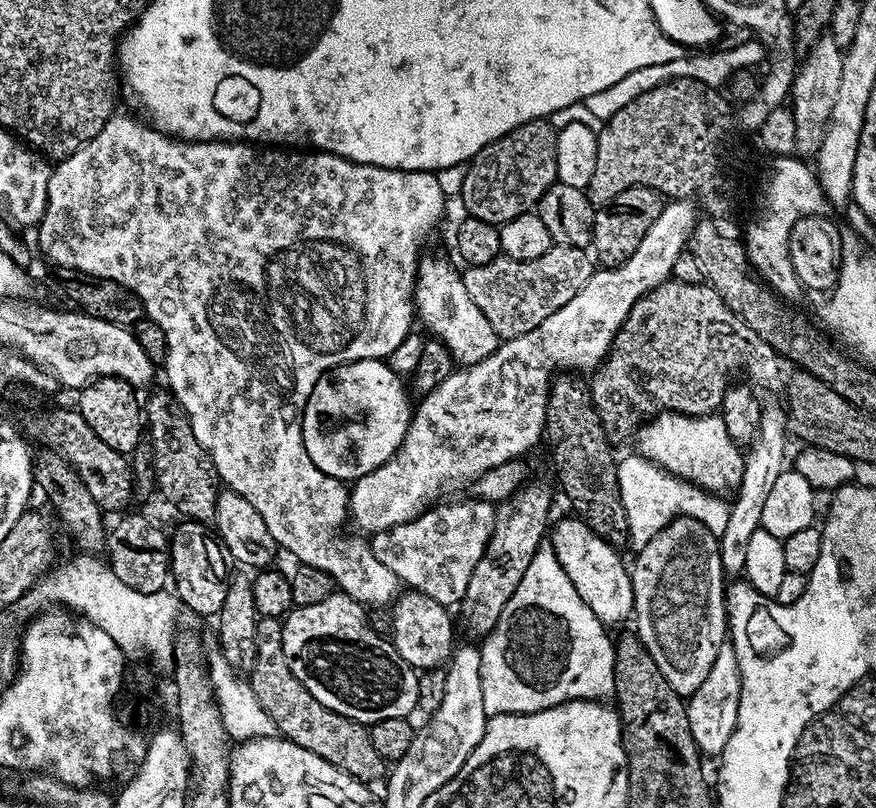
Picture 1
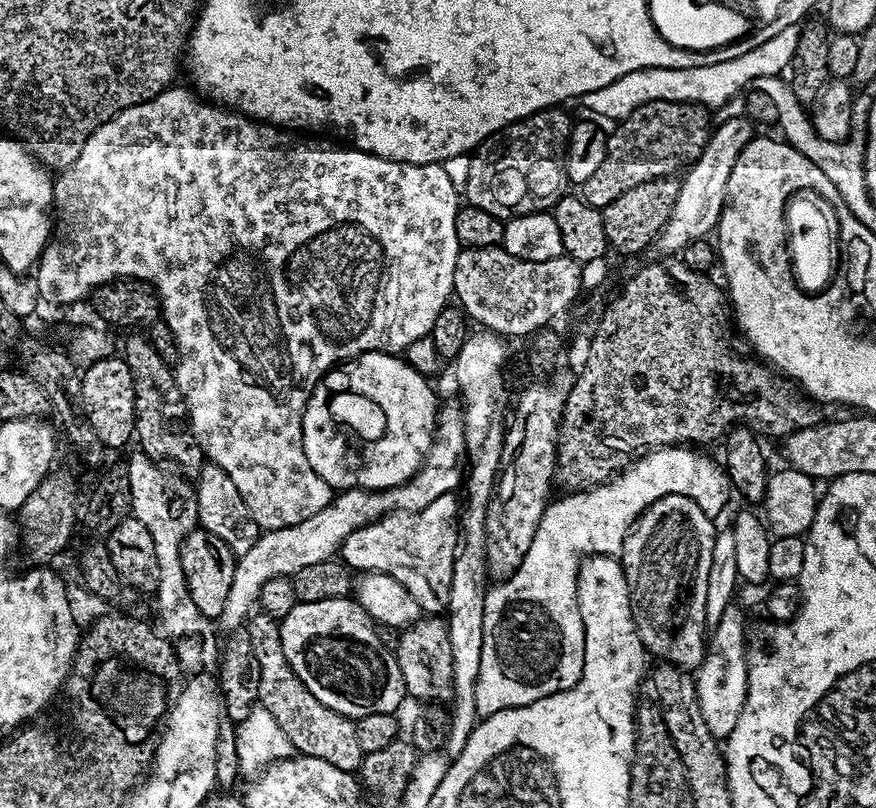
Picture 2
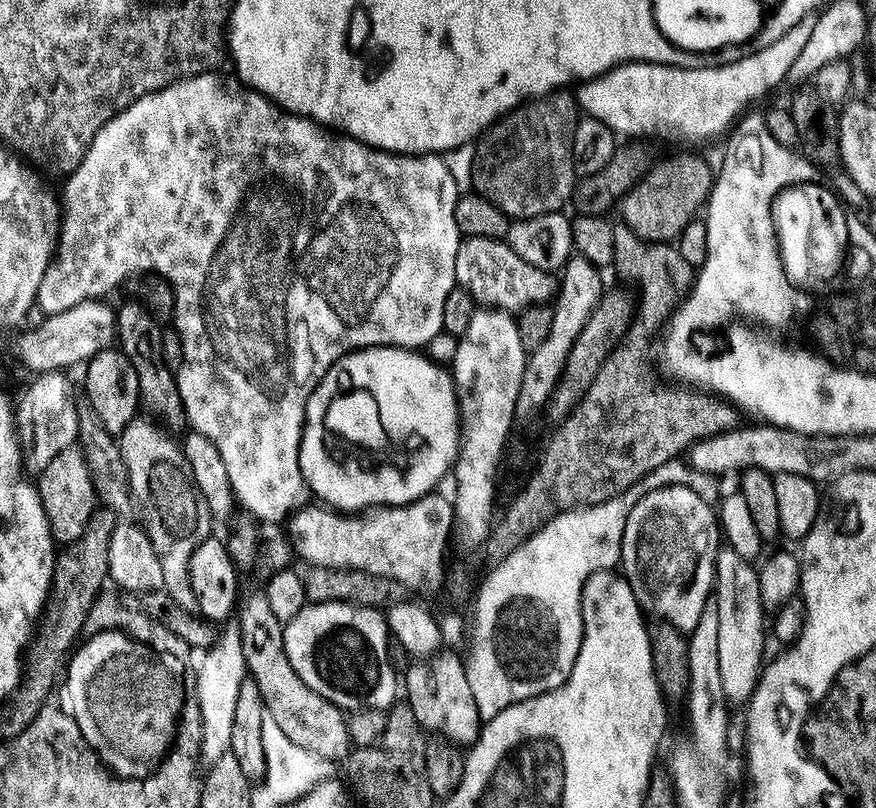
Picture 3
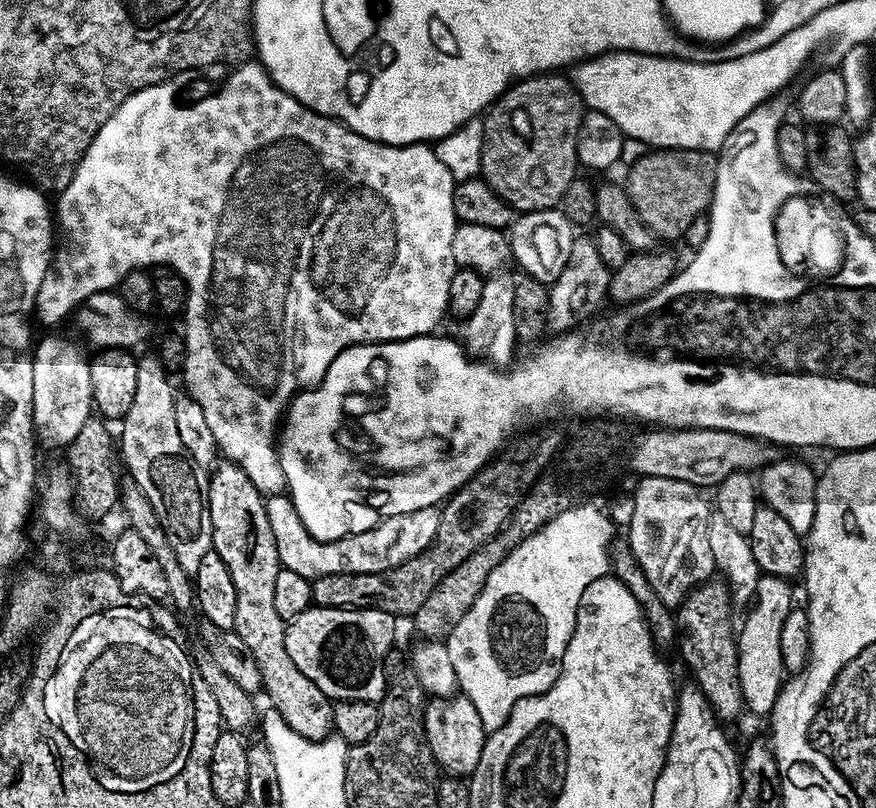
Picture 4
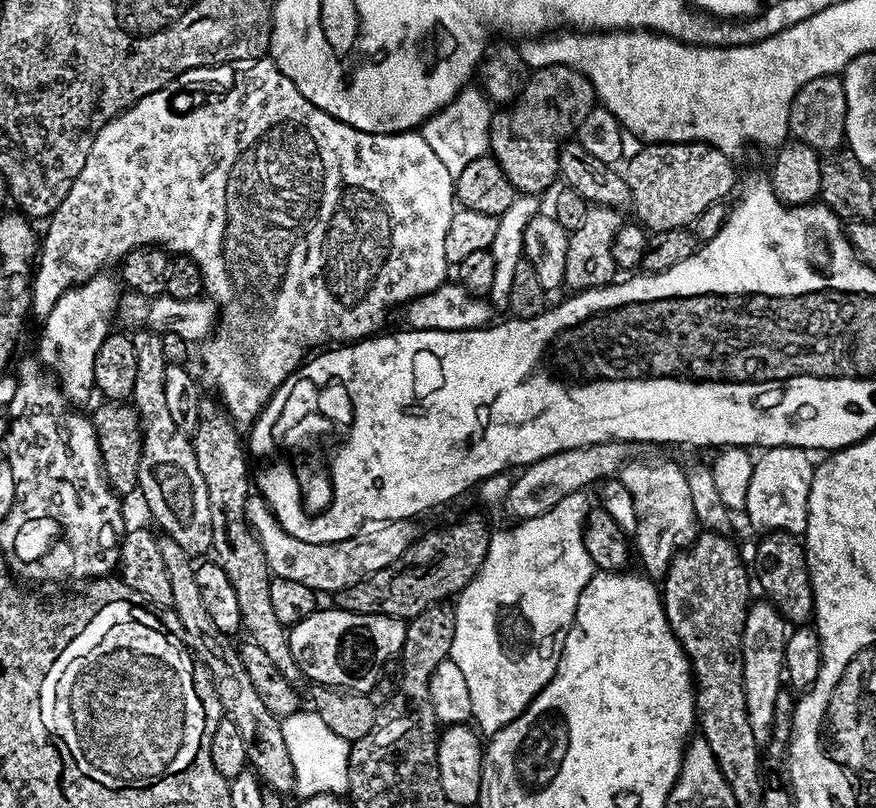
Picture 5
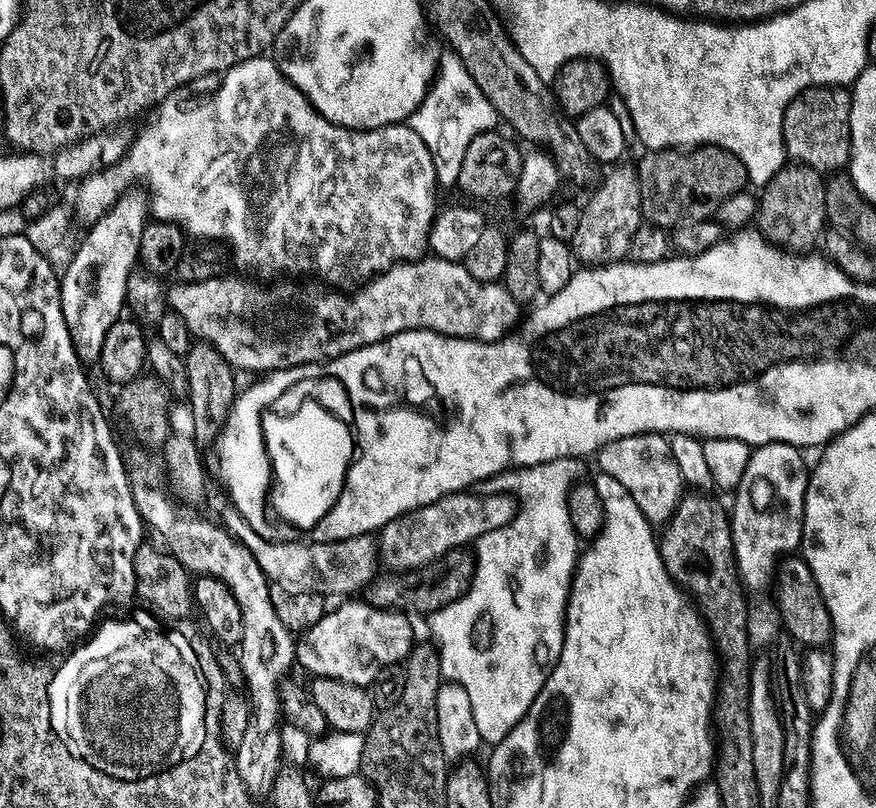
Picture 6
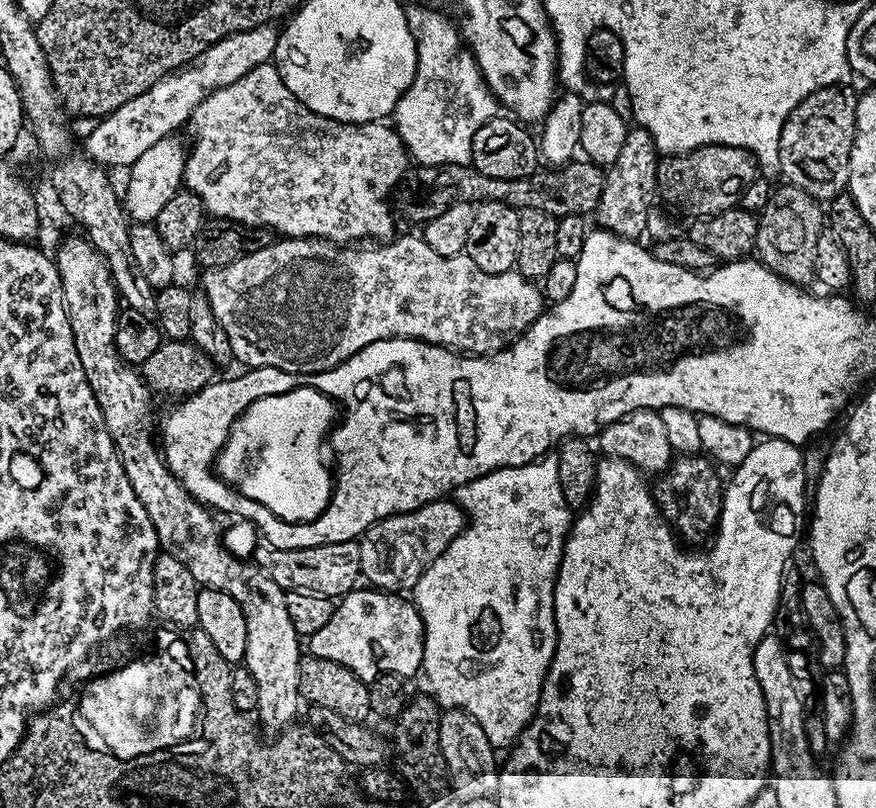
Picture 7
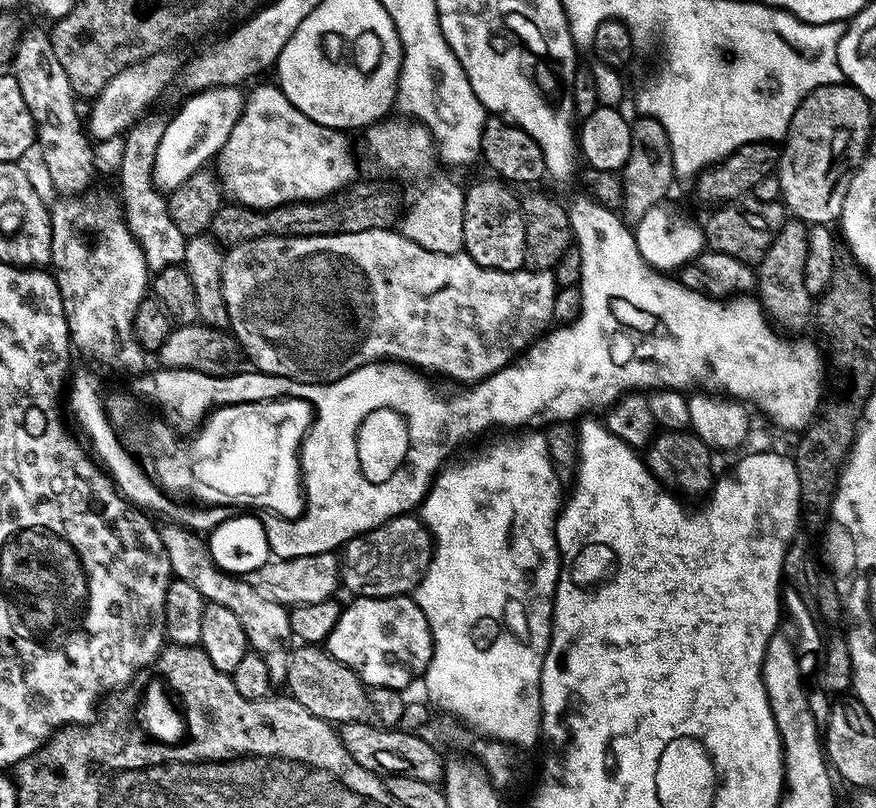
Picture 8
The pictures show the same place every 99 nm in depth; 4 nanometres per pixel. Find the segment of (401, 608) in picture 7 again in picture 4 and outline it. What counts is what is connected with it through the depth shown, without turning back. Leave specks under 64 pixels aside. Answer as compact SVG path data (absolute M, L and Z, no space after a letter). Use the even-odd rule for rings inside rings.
M307 608L298 618L294 618L285 627L286 651L294 658L294 666L322 690L329 700L370 700L379 702L384 699L386 679L383 674L383 659L388 648L393 647L396 636L397 617L382 610L365 608Z

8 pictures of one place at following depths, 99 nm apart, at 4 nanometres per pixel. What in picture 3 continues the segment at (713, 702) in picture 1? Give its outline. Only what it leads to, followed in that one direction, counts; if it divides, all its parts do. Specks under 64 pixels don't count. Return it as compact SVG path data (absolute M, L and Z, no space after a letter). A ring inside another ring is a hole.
M717 547L714 599L718 606L718 675L722 678L722 694L729 705L744 706L752 699L766 660L766 609L760 597L757 565L742 558L738 550Z

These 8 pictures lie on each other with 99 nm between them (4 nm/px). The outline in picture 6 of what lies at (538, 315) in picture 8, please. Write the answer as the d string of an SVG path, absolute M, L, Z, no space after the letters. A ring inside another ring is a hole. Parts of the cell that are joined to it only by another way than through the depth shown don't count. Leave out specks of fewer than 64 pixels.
M431 254L425 255L423 258L419 260L405 260L403 264L396 264L392 268L386 269L384 272L380 273L379 276L372 277L371 280L361 283L359 285L360 288L357 292L352 292L347 296L344 293L344 290L333 290L328 286L320 286L324 288L315 288L312 284L295 284L295 279L292 278L284 278L288 280L284 280L281 284L255 284L252 280L243 280L240 276L231 276L231 274L225 274L223 276L215 276L214 278L210 278L206 282L194 282L193 284L185 284L183 282L173 283L173 288L170 287L166 292L166 304L171 311L175 312L176 315L182 318L182 322L186 327L188 327L192 331L193 337L199 338L201 341L212 344L217 348L221 354L226 358L226 362L231 364L233 369L239 370L241 373L244 372L256 372L255 374L267 374L270 372L277 372L278 370L282 370L283 368L293 368L294 366L302 366L303 364L323 364L326 360L333 360L334 358L338 358L339 356L344 356L347 352L353 352L354 350L358 350L362 346L366 346L367 344L376 344L380 340L388 340L392 336L396 336L399 332L418 332L418 331L426 331L426 332L440 332L444 336L457 336L458 338L466 338L467 340L501 340L503 336L509 335L521 323L522 320L522 312L520 316L520 310L522 310L522 304L515 300L510 294L510 291L504 286L503 283L497 282L491 284L490 282L478 282L478 278L474 278L474 274L470 274L470 270L466 270L463 266L463 263L454 261L454 260L442 260L439 256L433 256Z

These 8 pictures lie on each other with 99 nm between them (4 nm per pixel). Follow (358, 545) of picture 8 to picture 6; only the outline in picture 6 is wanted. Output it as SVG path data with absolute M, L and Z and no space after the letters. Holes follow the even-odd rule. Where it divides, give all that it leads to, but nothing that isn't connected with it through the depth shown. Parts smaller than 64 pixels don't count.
M476 490L451 492L438 502L430 502L413 512L403 512L391 520L378 533L378 560L385 569L409 572L426 566L447 552L455 552L465 546L475 545L490 530L506 526L516 516L518 501L506 492L485 491L479 496Z

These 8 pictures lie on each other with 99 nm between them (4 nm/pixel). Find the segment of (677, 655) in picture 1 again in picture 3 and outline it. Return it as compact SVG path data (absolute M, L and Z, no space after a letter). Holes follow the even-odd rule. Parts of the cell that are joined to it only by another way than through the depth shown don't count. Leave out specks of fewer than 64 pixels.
M666 485L645 493L632 509L624 524L621 542L622 575L632 587L636 601L649 617L665 620L679 632L689 633L698 626L702 610L713 595L716 583L716 550L722 533L713 505L704 501L687 485Z

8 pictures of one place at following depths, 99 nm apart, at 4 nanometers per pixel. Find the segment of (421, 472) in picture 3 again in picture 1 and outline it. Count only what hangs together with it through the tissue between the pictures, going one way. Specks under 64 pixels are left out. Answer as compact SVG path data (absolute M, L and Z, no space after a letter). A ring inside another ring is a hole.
M379 360L345 362L318 378L304 407L302 438L310 462L322 474L354 482L399 450L410 419L409 397L400 382L401 377Z

